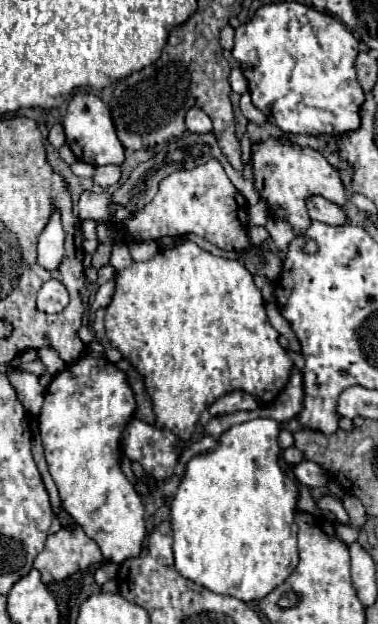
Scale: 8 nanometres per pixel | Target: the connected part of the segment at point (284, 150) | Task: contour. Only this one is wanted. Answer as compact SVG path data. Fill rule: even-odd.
M267 138L251 146L251 162L255 188L267 202L271 218L291 222L295 236L303 236L307 232L307 226L311 226L311 218L307 214L307 198L311 198L311 194L323 196L337 206L347 204L347 192L343 190L339 174L331 168L325 156L313 148L299 148L277 138Z

